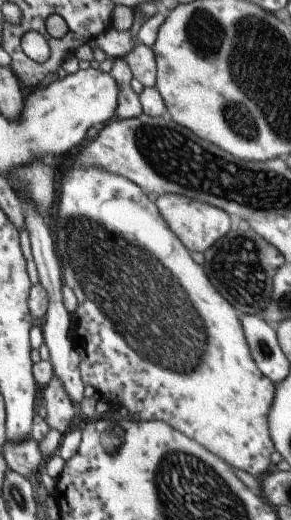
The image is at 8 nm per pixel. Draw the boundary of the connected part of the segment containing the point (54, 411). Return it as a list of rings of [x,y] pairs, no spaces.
[[[51,374],[41,397],[47,413],[44,422],[49,429],[56,429],[61,434],[67,432],[72,420],[78,416],[79,407],[70,402],[61,380],[55,374]]]

